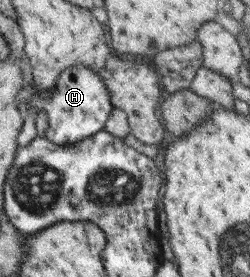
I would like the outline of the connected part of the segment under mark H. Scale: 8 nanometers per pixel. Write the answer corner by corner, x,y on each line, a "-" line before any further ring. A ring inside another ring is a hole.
70,66
56,77
53,92
48,99
32,95
26,99
27,110
32,108
34,113
43,109
47,117
44,137
55,144
66,144
80,141
82,138
94,135
104,129
108,114
112,111
108,89
104,79
88,69
88,67

